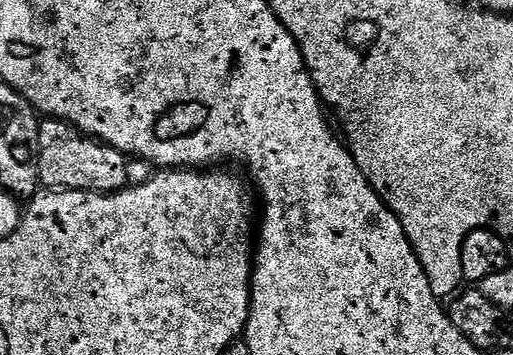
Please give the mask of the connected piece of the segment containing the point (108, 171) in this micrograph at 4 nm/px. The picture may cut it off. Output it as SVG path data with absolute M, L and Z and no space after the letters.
M46 120L38 128L38 181L47 190L79 190L114 194L125 190L130 178L127 155L82 133L69 122Z

